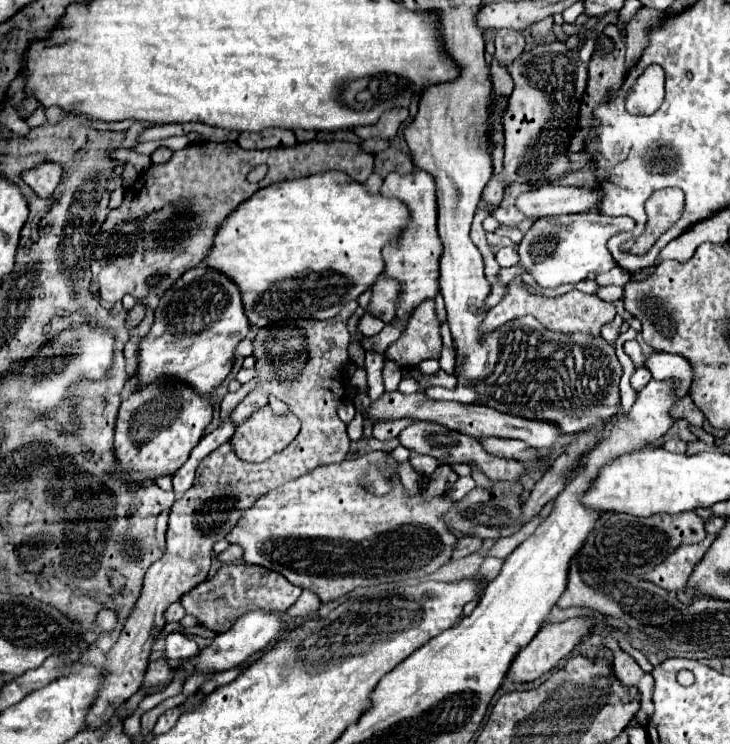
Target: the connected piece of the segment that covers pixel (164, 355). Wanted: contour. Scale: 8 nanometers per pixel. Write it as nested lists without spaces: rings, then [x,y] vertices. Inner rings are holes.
[[[204,264],[184,272],[180,280],[158,302],[150,334],[140,342],[138,386],[150,384],[160,376],[172,376],[190,384],[196,392],[208,394],[230,372],[234,346],[248,334],[250,322],[242,310],[242,294],[234,280]],[[154,348],[158,358],[154,358]]]

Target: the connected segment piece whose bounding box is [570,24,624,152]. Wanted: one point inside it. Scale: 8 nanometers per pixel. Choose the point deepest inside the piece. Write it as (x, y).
(605, 75)

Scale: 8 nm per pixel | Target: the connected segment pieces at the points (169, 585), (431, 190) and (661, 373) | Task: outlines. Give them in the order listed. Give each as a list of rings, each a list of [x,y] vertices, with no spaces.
[[[350,302],[342,308],[342,312],[338,312],[338,316],[330,318],[330,320],[286,320],[286,322],[278,322],[272,324],[270,328],[260,328],[252,346],[254,352],[252,356],[256,358],[256,380],[260,382],[258,386],[254,386],[246,398],[234,408],[232,412],[232,424],[234,428],[238,428],[238,424],[246,422],[250,418],[250,414],[254,414],[256,410],[264,408],[268,404],[268,396],[276,396],[278,400],[286,402],[290,406],[290,412],[294,412],[300,420],[302,420],[302,430],[300,436],[286,446],[280,454],[274,454],[272,458],[268,458],[262,464],[252,464],[252,462],[244,462],[240,460],[234,450],[230,440],[222,446],[218,446],[210,456],[206,456],[198,468],[196,468],[196,480],[192,484],[192,488],[182,494],[174,506],[172,506],[172,518],[168,522],[168,532],[166,532],[166,550],[164,556],[154,562],[146,576],[144,576],[144,588],[142,594],[136,602],[134,612],[130,614],[120,640],[114,644],[114,648],[110,650],[110,654],[106,656],[104,662],[104,672],[106,672],[106,682],[100,686],[98,698],[94,700],[90,714],[86,716],[86,726],[96,726],[106,722],[114,710],[118,706],[122,706],[132,694],[136,694],[136,690],[142,684],[144,678],[144,670],[148,666],[148,658],[152,652],[152,644],[160,632],[160,628],[164,626],[164,610],[178,602],[182,594],[186,594],[188,590],[192,590],[194,586],[198,586],[200,582],[206,580],[208,570],[210,570],[210,562],[212,562],[212,548],[218,540],[224,540],[226,534],[230,534],[230,528],[234,528],[234,524],[238,524],[238,518],[242,516],[242,512],[246,512],[246,508],[250,508],[262,494],[278,488],[280,484],[286,484],[290,480],[296,480],[300,476],[304,476],[306,472],[312,472],[314,468],[320,466],[328,466],[334,462],[342,462],[348,454],[350,448],[350,438],[346,434],[346,424],[338,418],[338,404],[346,398],[346,386],[344,386],[344,364],[348,362],[348,318],[354,314],[354,310],[358,308],[358,302]]]
[[[414,170],[410,174],[400,174],[400,172],[390,172],[384,178],[384,184],[380,188],[384,196],[392,196],[402,200],[408,210],[410,210],[410,224],[406,232],[394,242],[388,244],[382,254],[384,254],[384,274],[398,280],[402,284],[402,294],[398,302],[396,316],[406,318],[412,314],[412,310],[426,298],[434,298],[438,294],[438,260],[442,254],[442,244],[436,232],[436,184],[434,178],[424,172],[424,170]]]
[[[652,354],[646,360],[646,368],[652,372],[656,380],[666,380],[666,378],[676,378],[680,382],[680,396],[686,396],[692,384],[692,370],[690,362],[682,356],[674,354]]]

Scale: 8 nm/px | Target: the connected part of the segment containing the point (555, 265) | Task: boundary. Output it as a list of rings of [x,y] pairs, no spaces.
[[[596,210],[584,214],[544,216],[532,224],[532,228],[524,234],[522,242],[518,244],[520,264],[544,288],[556,288],[560,284],[578,284],[580,280],[586,280],[588,272],[602,274],[618,266],[606,242],[620,232],[630,232],[632,228],[632,218],[606,216]]]

